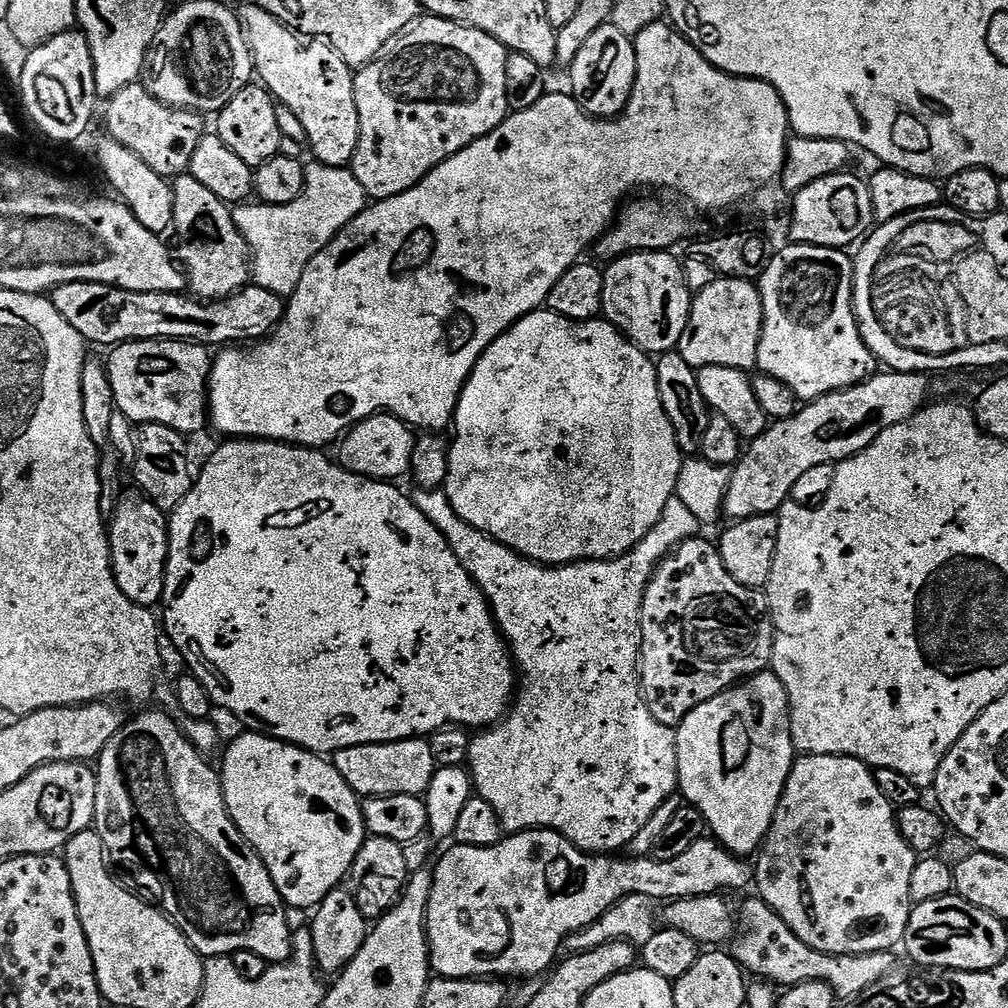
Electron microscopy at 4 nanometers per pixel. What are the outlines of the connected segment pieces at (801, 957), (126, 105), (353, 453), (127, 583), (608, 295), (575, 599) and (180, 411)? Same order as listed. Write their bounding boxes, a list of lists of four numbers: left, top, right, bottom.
[[735,898,896,1002],[108,82,206,178],[338,416,416,482],[108,491,168,608],[604,250,694,354],[414,490,702,854],[106,340,213,434]]

